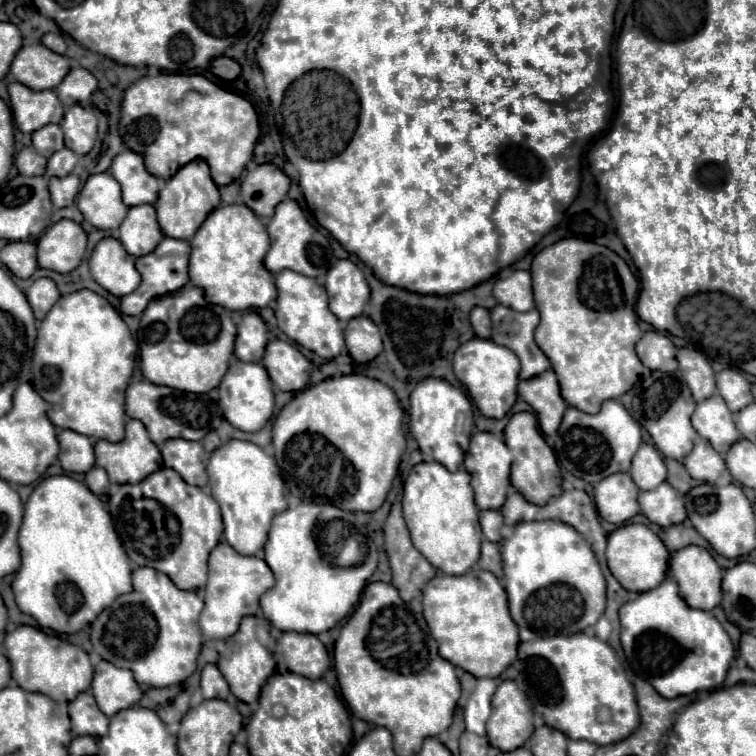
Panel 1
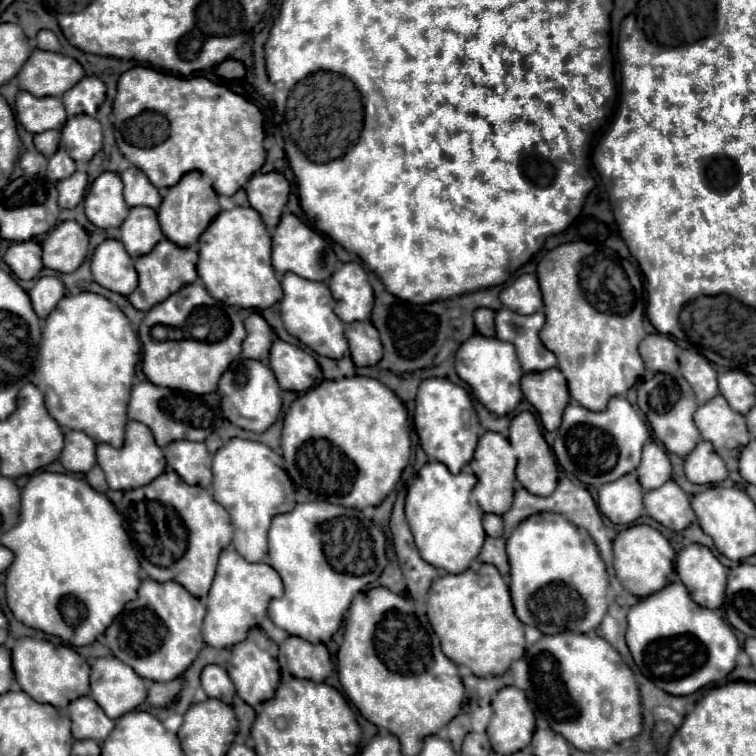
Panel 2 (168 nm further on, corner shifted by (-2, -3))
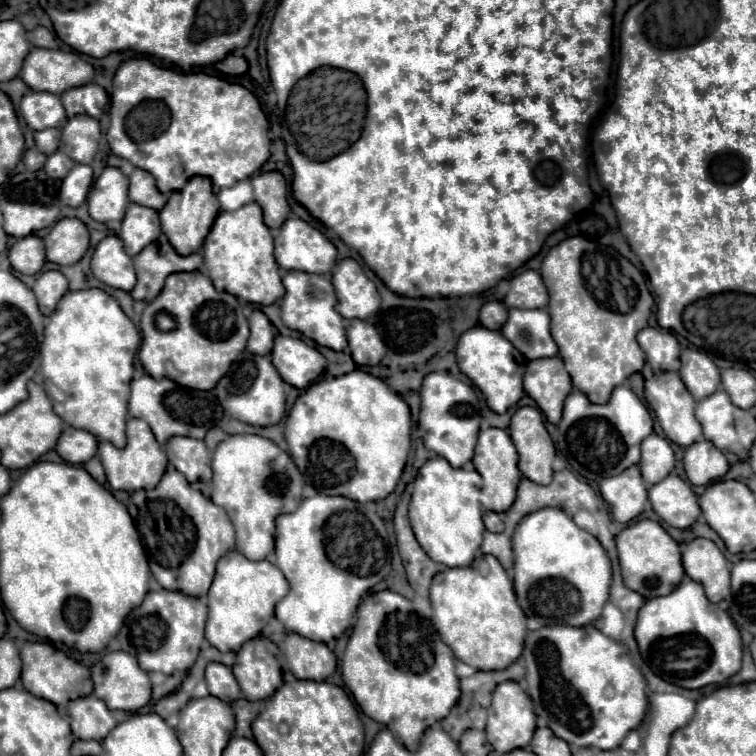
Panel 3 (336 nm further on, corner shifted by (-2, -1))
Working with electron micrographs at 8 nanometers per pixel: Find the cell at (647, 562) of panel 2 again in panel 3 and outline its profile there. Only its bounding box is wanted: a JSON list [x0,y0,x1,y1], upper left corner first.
[616,520,684,598]

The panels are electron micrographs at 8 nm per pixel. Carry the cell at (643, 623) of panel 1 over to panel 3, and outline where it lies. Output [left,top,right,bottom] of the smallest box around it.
[634,576,742,688]

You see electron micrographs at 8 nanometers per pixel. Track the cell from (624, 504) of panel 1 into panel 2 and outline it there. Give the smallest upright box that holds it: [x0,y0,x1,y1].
[598,472,644,524]

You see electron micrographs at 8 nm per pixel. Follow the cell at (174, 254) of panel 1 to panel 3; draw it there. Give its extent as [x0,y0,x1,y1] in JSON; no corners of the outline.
[130,236,202,300]

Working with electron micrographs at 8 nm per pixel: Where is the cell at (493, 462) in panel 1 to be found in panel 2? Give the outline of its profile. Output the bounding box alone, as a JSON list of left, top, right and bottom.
[470,432,516,514]

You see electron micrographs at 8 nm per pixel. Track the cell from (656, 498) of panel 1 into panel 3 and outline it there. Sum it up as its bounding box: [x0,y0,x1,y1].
[648,472,700,528]

